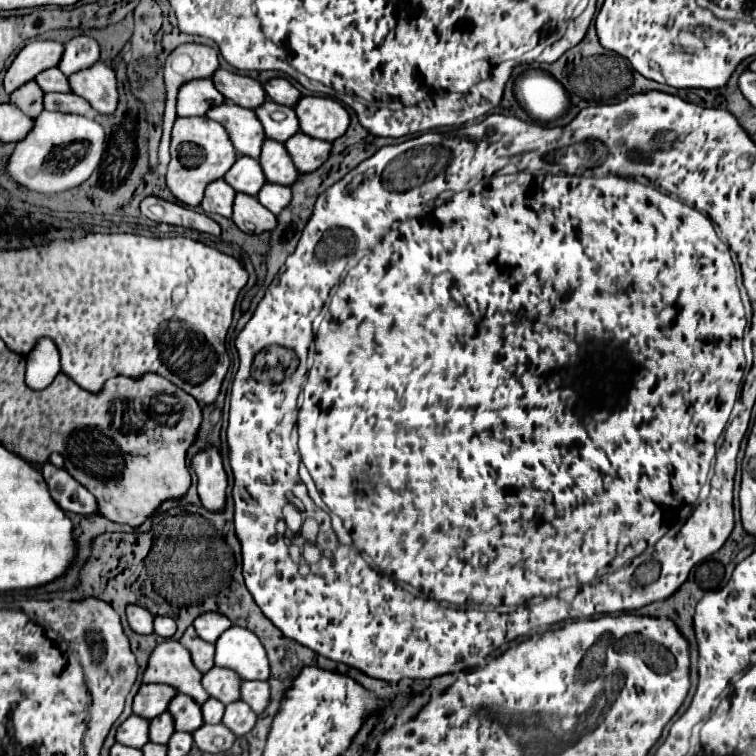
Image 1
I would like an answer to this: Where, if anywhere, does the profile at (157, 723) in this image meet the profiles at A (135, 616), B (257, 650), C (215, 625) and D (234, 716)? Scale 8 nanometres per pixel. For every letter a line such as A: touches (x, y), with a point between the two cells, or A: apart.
A: apart
B: apart
C: apart
D: apart

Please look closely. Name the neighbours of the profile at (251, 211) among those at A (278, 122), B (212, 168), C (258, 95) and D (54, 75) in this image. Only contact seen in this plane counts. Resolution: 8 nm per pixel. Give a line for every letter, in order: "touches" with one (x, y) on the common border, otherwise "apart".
A: apart
B: apart
C: apart
D: apart

